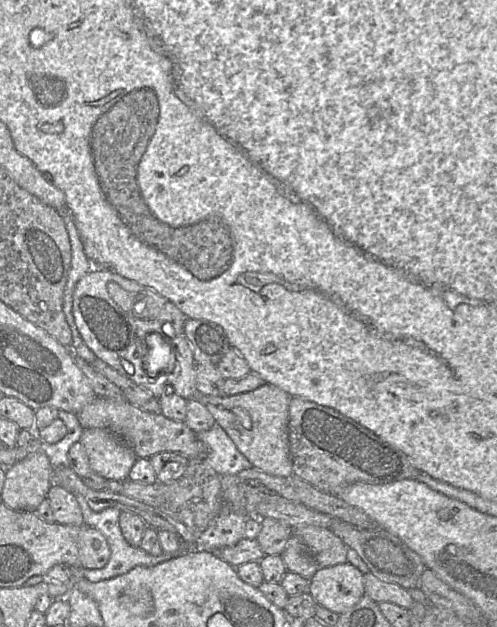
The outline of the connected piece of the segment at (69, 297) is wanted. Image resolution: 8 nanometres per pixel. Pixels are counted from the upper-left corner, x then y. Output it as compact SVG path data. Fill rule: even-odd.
M74 235L74 239L71 243L71 268L68 276L68 281L64 291L64 311L69 326L76 326L73 313L73 291L76 283L87 273L89 273L93 267L89 259L86 257L83 245L79 235Z

